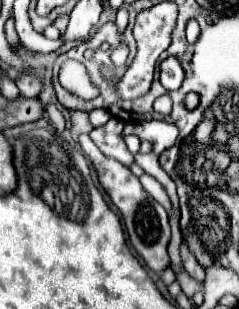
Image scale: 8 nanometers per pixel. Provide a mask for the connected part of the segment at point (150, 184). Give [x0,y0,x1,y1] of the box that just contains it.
[140,173,170,207]

